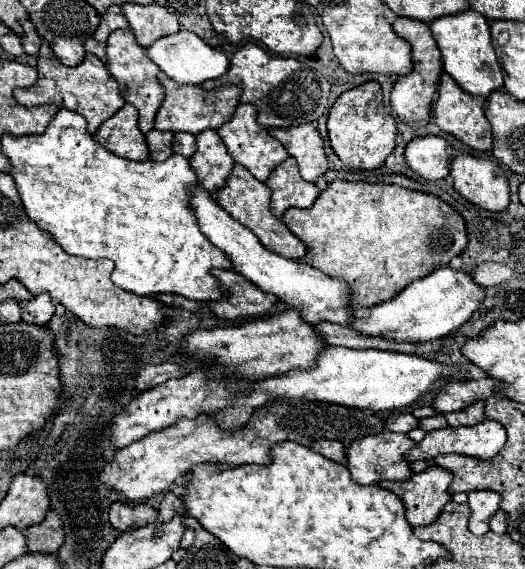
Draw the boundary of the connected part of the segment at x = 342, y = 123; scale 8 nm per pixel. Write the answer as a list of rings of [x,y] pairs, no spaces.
[[[365,82],[353,90],[343,92],[329,112],[327,130],[335,154],[345,166],[351,168],[377,168],[395,148],[397,124],[383,106],[381,86],[377,82]]]

